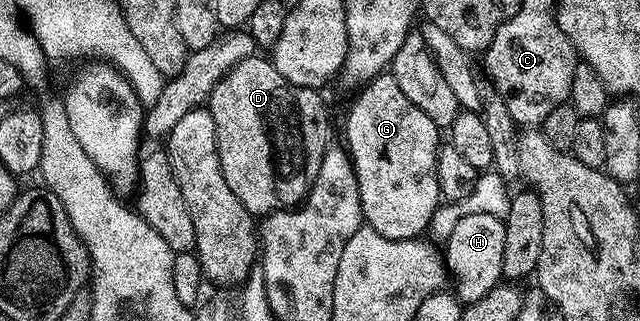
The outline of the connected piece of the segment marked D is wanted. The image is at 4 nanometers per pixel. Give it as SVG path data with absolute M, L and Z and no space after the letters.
M253 56L242 59L217 80L206 103L214 116L214 132L218 144L218 160L230 192L254 216L273 214L275 210L295 208L308 197L308 190L318 176L322 156L328 150L328 110L324 107L323 93L290 84L272 66L267 57Z

